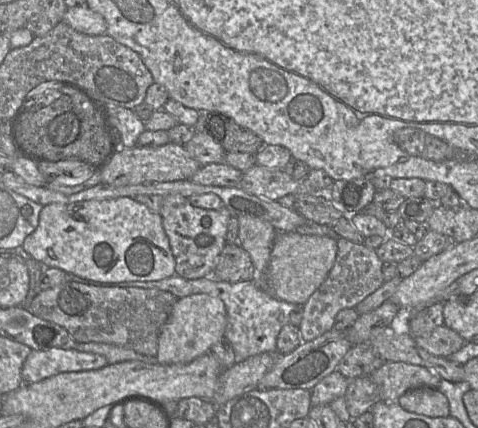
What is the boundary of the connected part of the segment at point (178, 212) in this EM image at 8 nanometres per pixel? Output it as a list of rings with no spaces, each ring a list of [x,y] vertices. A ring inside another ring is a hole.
[[[169,194],[162,199],[160,215],[175,259],[175,274],[185,279],[213,277],[219,255],[227,245],[226,233],[231,218],[229,211],[225,207],[218,210],[195,207],[187,197]],[[204,216],[211,219],[209,227],[203,227],[201,224]]]

